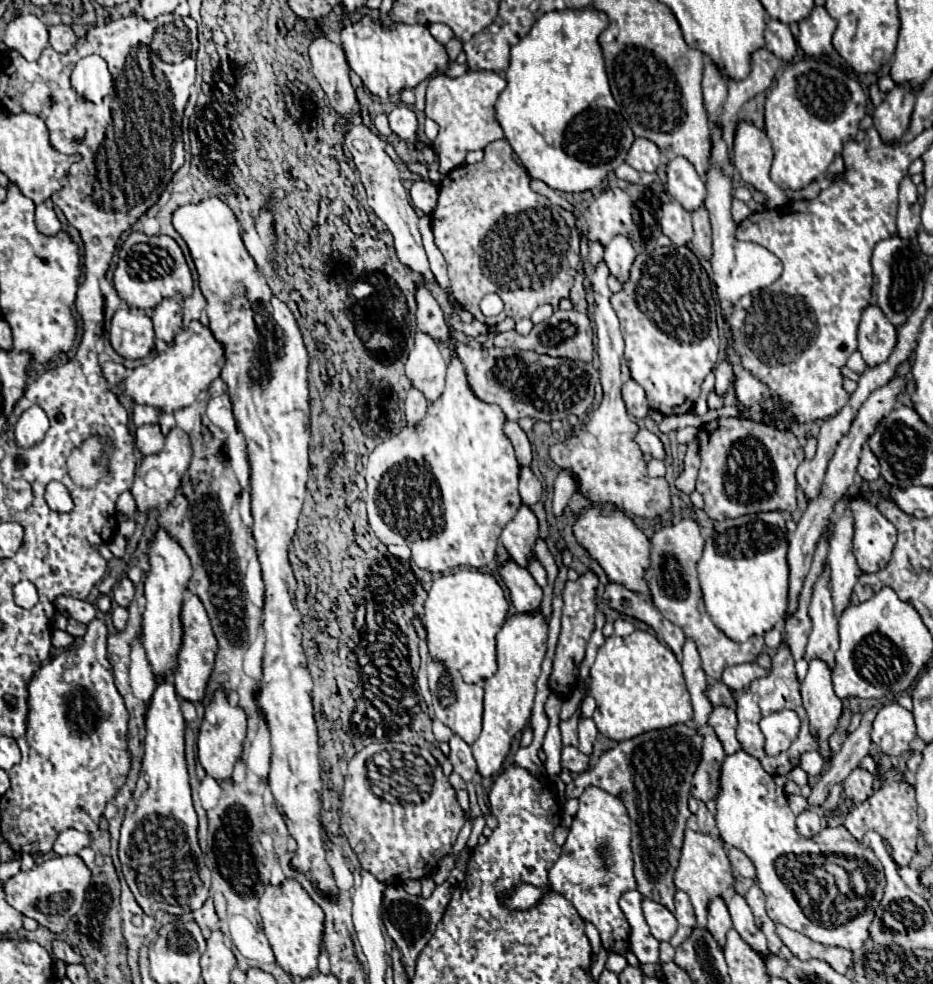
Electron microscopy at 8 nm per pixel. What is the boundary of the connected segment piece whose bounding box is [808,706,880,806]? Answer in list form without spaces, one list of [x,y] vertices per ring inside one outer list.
[[[872,706],[870,710],[864,712],[860,726],[848,736],[842,750],[832,758],[830,768],[826,772],[822,772],[820,780],[812,786],[812,794],[808,796],[808,806],[822,806],[830,788],[834,784],[842,782],[850,774],[850,770],[854,766],[858,766],[862,762],[862,758],[868,754],[870,744],[872,744],[870,730],[872,730],[872,722],[874,722],[874,716],[878,714],[878,710],[880,710],[880,706]]]

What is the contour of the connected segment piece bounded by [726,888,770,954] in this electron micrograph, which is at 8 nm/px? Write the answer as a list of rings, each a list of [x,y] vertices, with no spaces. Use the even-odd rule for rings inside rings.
[[[732,888],[730,894],[728,894],[728,898],[726,898],[726,904],[728,904],[728,910],[730,910],[730,916],[732,916],[732,922],[734,922],[736,932],[738,932],[746,942],[750,942],[750,946],[754,946],[754,950],[758,950],[760,954],[770,954],[766,936],[764,936],[762,930],[756,926],[754,914],[752,914],[746,898],[740,896],[740,894]]]

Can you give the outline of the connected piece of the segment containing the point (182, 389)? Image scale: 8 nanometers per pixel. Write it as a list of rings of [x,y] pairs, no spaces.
[[[204,324],[202,334],[176,334],[174,342],[162,354],[156,354],[152,360],[134,368],[124,380],[126,394],[134,402],[142,402],[164,412],[174,412],[178,408],[192,406],[198,394],[220,376],[224,362],[224,344],[218,342],[212,330]]]

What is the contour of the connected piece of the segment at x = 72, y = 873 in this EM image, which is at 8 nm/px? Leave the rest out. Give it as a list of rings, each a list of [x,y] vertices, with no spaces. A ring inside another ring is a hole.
[[[56,856],[44,860],[42,864],[34,866],[28,872],[18,872],[10,880],[6,880],[4,892],[6,902],[12,908],[16,908],[28,918],[34,918],[40,926],[50,928],[54,934],[60,934],[66,930],[68,922],[82,908],[88,884],[90,884],[90,870],[78,856],[64,856],[64,858]]]

